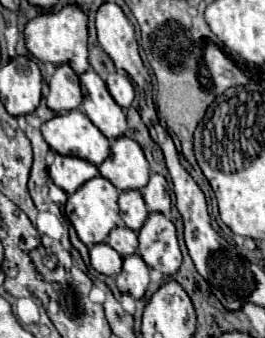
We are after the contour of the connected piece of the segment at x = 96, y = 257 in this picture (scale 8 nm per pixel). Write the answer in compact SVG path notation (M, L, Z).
M97 243L91 247L91 267L97 273L107 277L117 277L117 273L121 273L121 265L123 265L121 255L107 243Z

